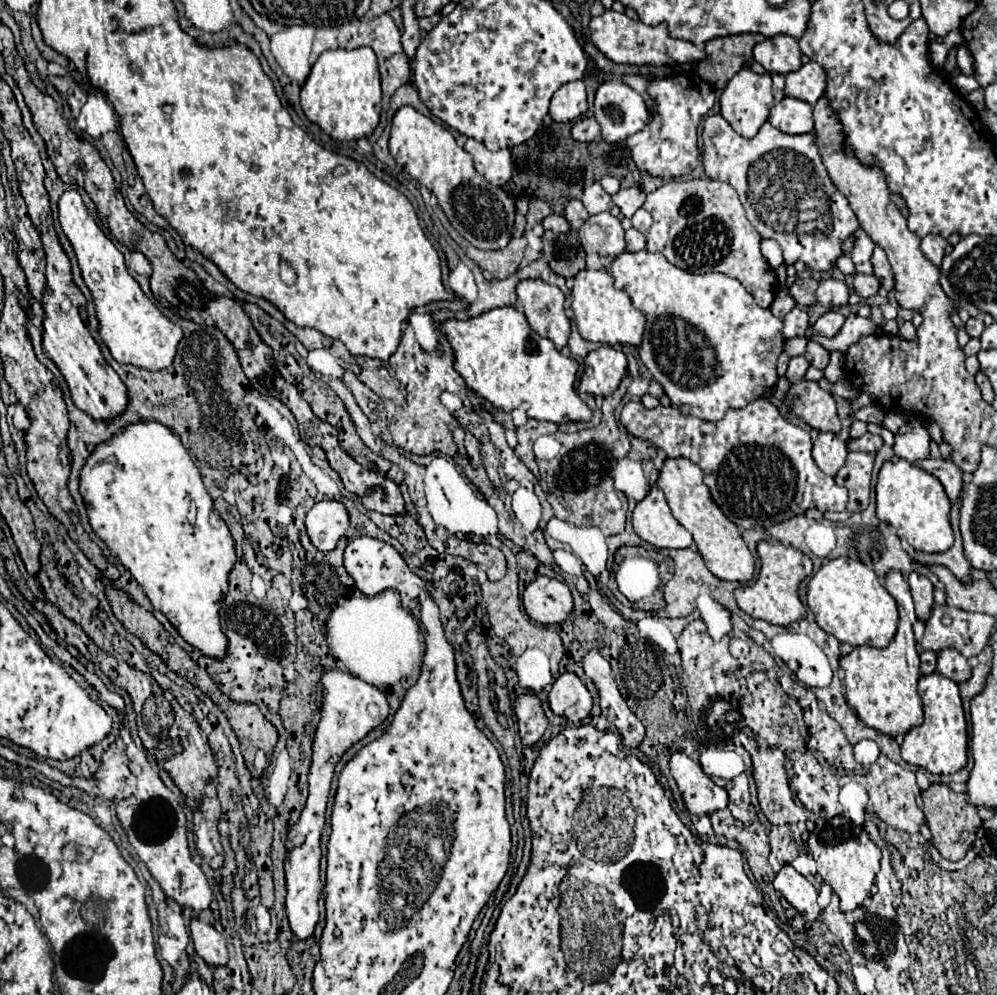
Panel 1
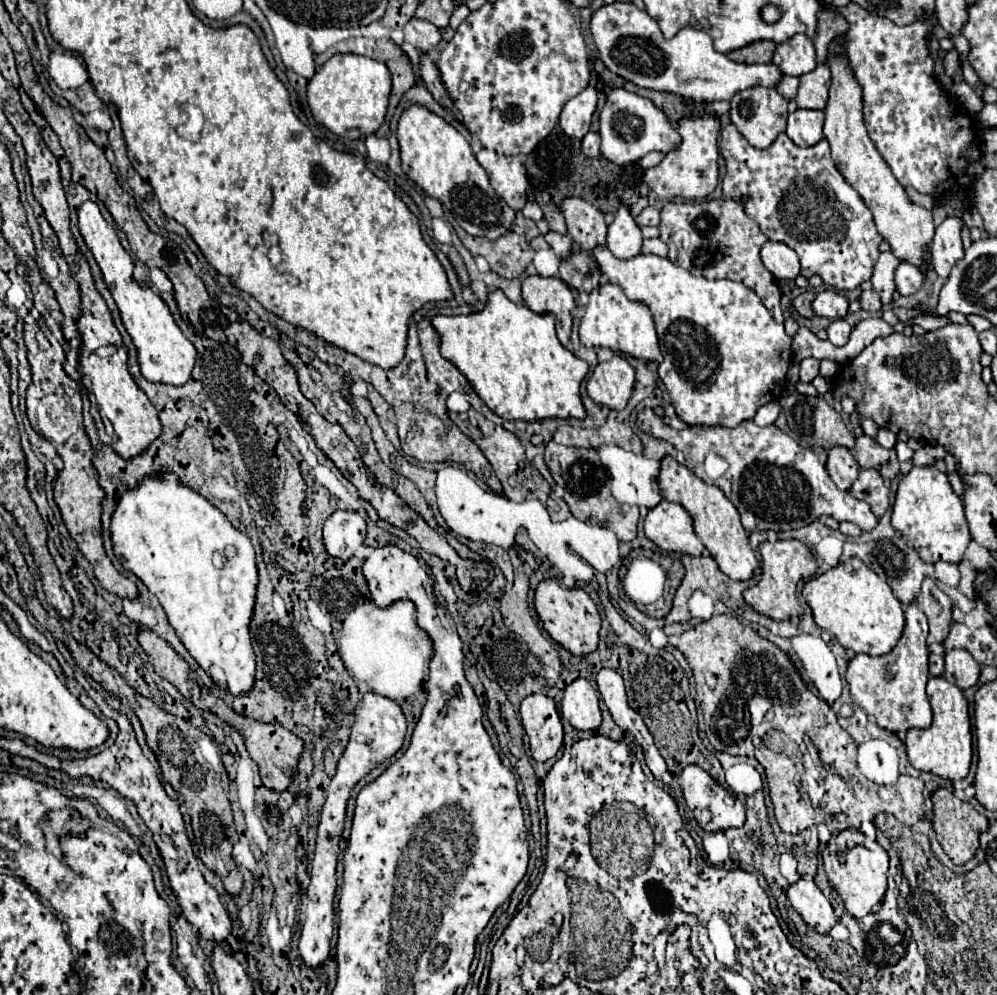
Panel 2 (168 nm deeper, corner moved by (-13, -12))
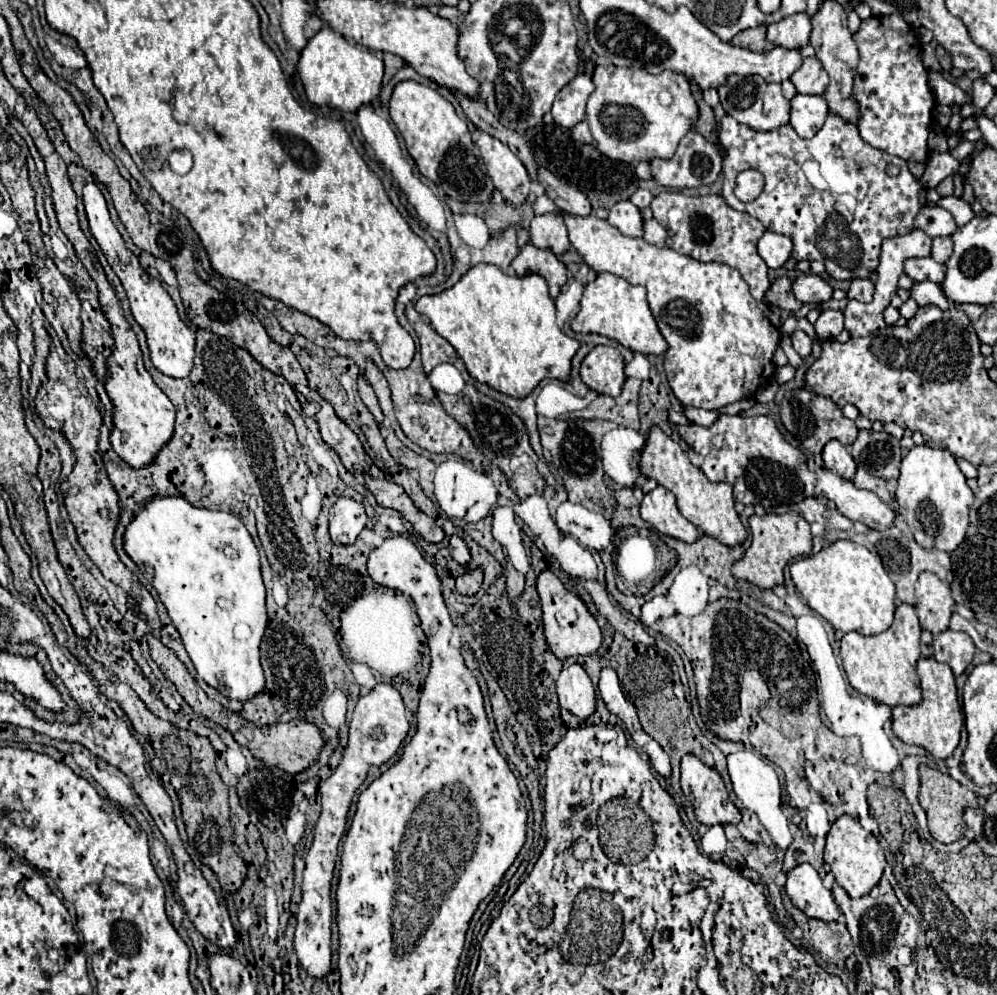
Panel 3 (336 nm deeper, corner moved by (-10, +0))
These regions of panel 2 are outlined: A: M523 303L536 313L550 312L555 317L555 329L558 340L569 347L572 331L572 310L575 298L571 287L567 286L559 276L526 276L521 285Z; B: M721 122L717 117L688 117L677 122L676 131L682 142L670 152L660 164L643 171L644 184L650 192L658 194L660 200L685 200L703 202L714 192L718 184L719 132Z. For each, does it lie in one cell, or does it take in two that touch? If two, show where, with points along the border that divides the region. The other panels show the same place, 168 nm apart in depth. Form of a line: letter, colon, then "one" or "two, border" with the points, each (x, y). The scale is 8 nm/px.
A: one
B: one

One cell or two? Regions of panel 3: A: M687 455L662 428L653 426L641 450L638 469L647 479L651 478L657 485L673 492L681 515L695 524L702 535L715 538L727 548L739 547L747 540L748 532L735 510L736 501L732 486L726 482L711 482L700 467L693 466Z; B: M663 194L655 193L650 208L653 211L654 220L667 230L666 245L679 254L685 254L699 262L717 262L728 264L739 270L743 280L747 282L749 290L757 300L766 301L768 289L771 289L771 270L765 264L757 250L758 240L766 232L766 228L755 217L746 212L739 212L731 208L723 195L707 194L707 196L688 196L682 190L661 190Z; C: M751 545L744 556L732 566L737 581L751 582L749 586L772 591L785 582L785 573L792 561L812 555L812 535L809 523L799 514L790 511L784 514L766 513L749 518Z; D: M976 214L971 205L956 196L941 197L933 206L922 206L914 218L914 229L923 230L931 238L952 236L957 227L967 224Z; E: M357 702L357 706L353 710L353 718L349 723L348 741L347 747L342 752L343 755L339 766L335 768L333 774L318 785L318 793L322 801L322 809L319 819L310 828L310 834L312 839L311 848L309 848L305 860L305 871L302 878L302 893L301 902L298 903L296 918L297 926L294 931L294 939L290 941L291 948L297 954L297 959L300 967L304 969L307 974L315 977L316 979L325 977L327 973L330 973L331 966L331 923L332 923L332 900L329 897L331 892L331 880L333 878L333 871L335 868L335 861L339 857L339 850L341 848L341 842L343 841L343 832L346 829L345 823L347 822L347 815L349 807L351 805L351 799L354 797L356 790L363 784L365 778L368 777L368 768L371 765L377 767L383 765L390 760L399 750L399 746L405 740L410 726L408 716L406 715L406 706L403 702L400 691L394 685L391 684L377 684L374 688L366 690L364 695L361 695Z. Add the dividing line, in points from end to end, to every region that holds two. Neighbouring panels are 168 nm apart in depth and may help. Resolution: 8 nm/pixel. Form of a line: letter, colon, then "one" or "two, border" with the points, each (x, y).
A: one
B: one
C: one
D: two, border (934, 204), (943, 207), (958, 226)
E: one

